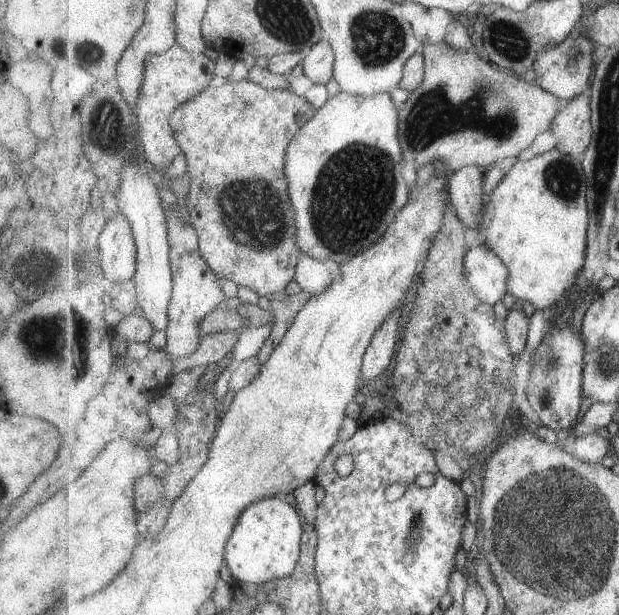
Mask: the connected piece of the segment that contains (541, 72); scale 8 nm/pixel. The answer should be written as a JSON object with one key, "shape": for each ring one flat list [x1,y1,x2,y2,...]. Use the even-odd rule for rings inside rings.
{"shape":[[584,31,578,37,568,36,563,42,548,46,535,61,534,82,546,91,557,95,559,98,571,100,572,97,578,97,584,93,588,86,590,87,590,77,592,75,592,65,594,65,594,45,590,43,589,37,584,37],[574,53,574,57,570,55]]}

